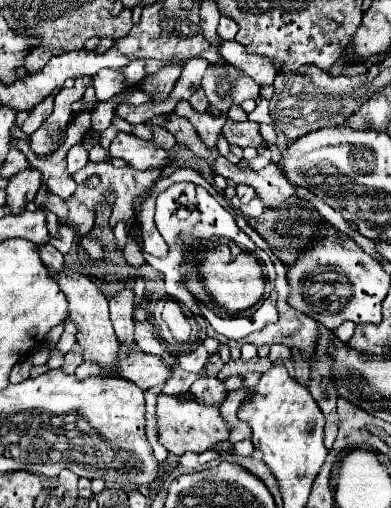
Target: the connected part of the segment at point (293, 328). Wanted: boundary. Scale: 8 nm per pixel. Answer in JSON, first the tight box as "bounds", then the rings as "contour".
{"bounds":[256,267,318,357],"contour":[[[284,267],[276,269],[278,271],[278,279],[282,281],[282,285],[278,285],[278,311],[280,311],[280,321],[274,325],[268,325],[264,331],[256,333],[256,347],[262,345],[274,345],[274,343],[282,343],[286,347],[298,347],[302,351],[304,357],[312,357],[314,355],[314,343],[318,339],[318,325],[312,317],[308,317],[306,313],[290,307],[288,297],[290,297],[290,285],[286,281],[286,273]]]}

